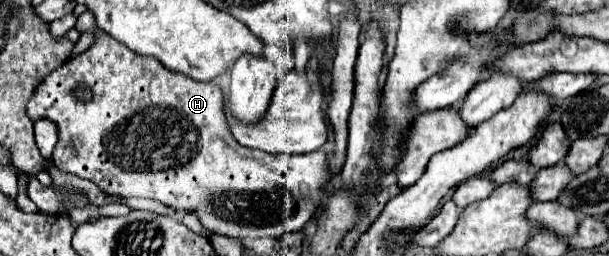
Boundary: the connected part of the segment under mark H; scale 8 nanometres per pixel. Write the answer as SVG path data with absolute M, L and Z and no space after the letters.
M99 33L97 41L93 43L91 49L75 55L73 59L63 63L59 69L49 73L47 79L43 79L43 83L35 89L31 101L27 103L27 115L31 119L47 117L47 119L55 121L55 125L59 129L59 143L55 147L55 163L61 171L73 173L81 179L93 181L107 195L143 197L143 199L161 201L163 205L167 205L175 211L193 211L199 217L203 227L207 227L209 231L213 231L217 235L225 235L225 237L235 237L235 239L275 237L275 239L279 239L283 233L299 231L317 211L319 201L321 201L321 189L329 179L327 153L325 151L315 151L315 153L307 153L307 155L271 155L265 151L255 151L255 149L239 145L227 129L227 121L223 115L223 91L217 83L213 83L213 81L211 83L199 83L187 75L175 73L175 71L167 69L155 57L143 57L143 55L133 53L131 49L127 49L127 45L115 41L113 37L107 37L107 33Z

